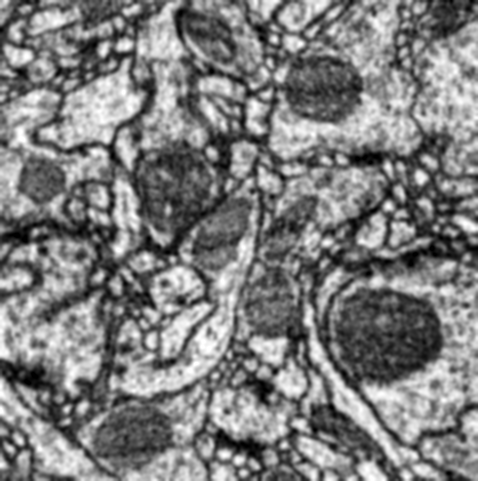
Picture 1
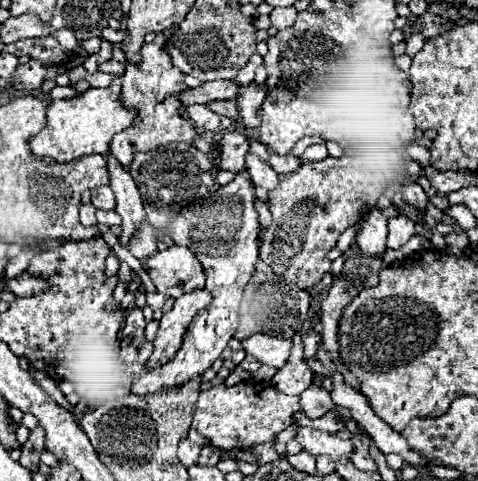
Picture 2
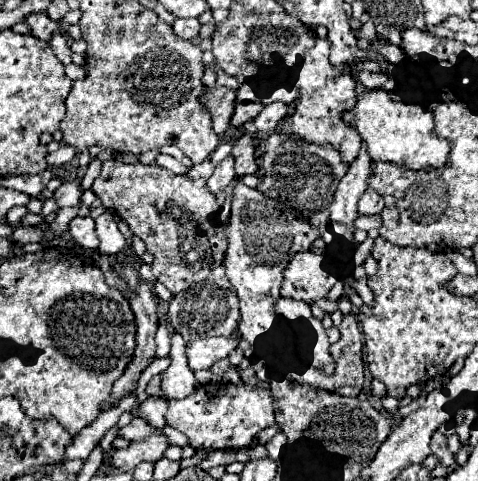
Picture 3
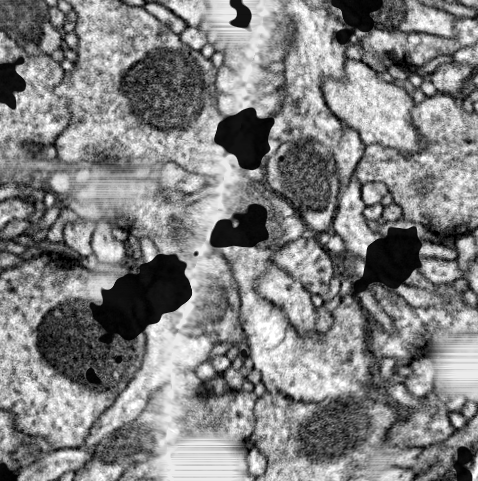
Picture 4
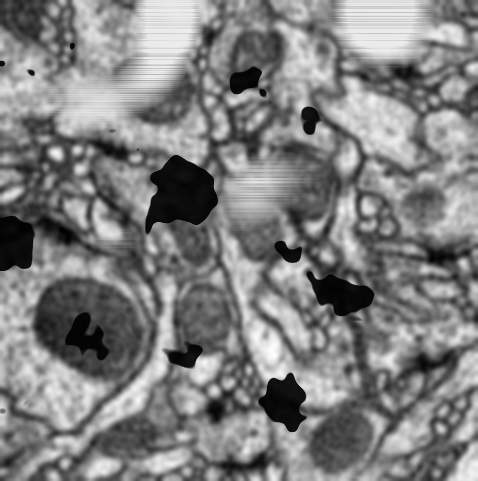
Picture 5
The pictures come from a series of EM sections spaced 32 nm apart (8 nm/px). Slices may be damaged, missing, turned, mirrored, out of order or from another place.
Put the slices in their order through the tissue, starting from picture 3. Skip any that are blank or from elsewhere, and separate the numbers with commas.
3, 2, 1, 5, 4

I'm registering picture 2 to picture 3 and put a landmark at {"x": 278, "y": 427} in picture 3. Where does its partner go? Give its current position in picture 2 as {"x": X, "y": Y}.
{"x": 186, "y": 431}

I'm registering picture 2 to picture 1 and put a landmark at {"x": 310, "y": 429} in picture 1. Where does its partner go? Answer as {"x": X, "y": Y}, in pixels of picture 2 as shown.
{"x": 306, "y": 419}

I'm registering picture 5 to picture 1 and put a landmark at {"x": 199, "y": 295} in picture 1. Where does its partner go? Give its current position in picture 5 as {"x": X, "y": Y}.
{"x": 274, "y": 289}

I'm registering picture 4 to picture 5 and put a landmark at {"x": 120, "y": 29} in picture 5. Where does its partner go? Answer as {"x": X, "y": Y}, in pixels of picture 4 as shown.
{"x": 129, "y": 29}

